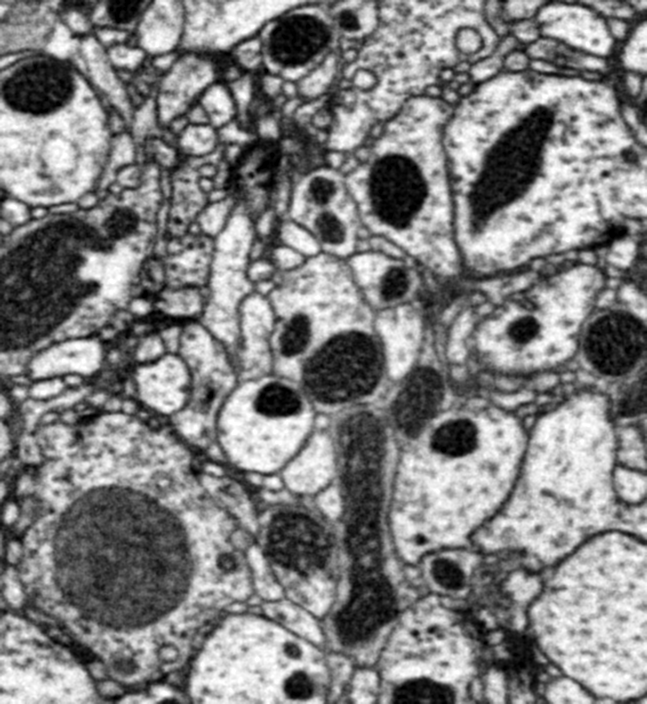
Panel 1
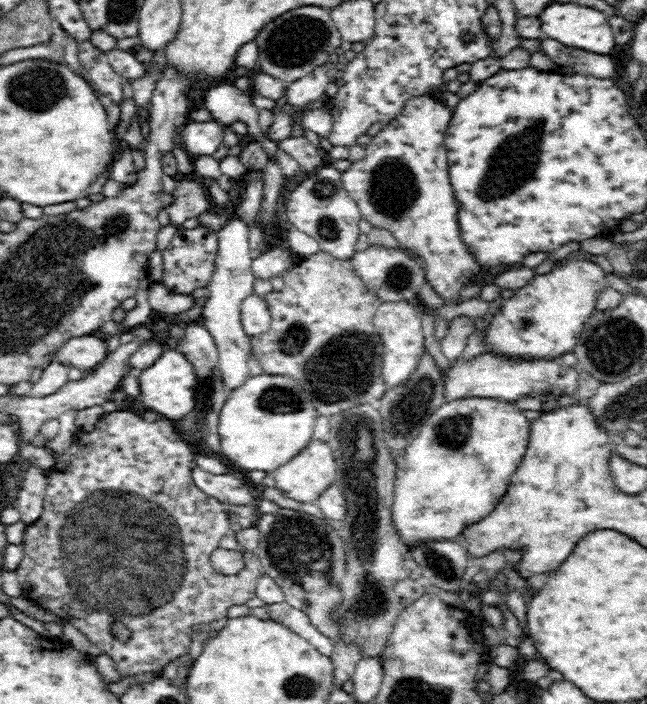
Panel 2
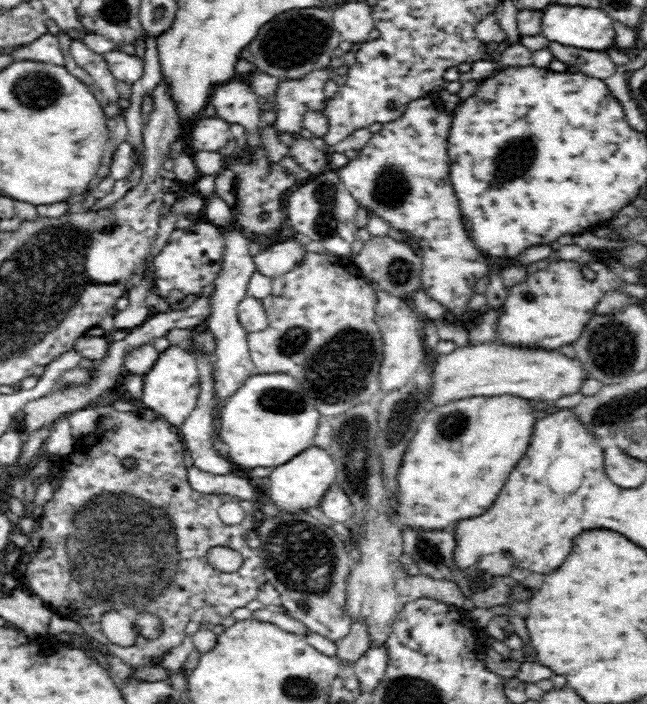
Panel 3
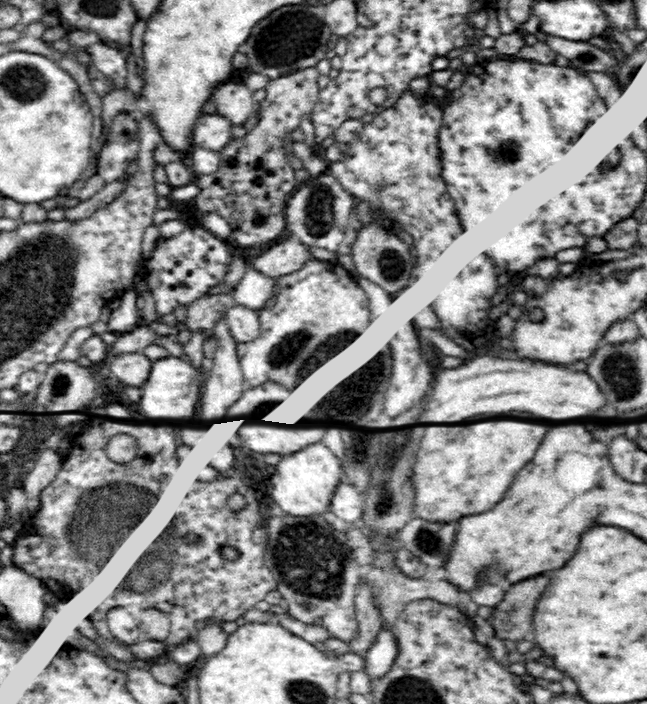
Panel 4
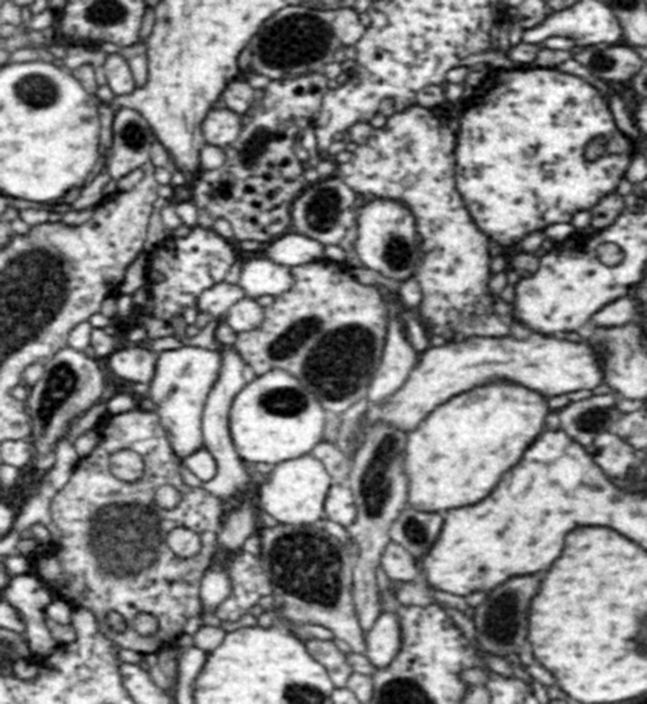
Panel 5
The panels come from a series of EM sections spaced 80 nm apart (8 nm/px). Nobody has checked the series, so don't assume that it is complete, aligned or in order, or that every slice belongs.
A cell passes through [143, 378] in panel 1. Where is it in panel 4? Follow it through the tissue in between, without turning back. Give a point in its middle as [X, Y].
[176, 388]

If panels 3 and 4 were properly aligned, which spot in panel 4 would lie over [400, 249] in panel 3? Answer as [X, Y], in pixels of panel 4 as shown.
[393, 250]

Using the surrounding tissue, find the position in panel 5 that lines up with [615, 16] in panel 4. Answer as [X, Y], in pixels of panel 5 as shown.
[626, 24]

